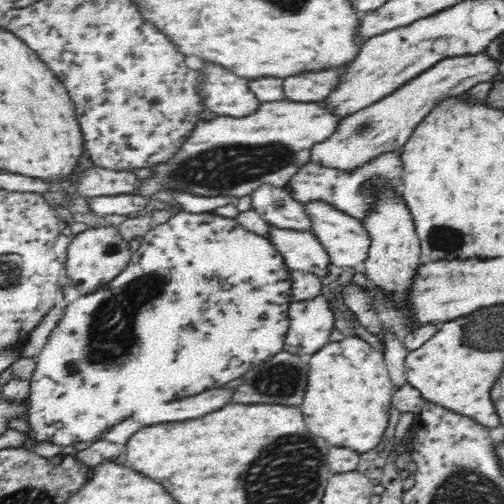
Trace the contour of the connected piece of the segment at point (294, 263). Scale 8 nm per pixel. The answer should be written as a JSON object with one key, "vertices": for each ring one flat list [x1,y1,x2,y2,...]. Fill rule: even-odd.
{"vertices":[[268,225,266,237,282,253,289,269,324,276,329,254,310,230]]}

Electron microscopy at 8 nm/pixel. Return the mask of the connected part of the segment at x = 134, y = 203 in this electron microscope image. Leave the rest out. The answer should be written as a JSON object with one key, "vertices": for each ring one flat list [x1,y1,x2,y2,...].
{"vertices":[[117,194,114,196,95,196,87,198,86,208,94,216,136,213,146,206,147,199,137,194]]}

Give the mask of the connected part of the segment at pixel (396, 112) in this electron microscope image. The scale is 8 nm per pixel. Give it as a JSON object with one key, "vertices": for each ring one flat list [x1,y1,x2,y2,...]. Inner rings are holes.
{"vertices":[[488,51,441,60,436,66,418,76,418,79,405,84,384,100,340,119,324,140,316,141,310,147,308,162,350,174,384,154,400,152,422,117,426,116,436,101,446,95,474,88,476,84,491,82,500,74,502,61,494,55,488,55]]}

